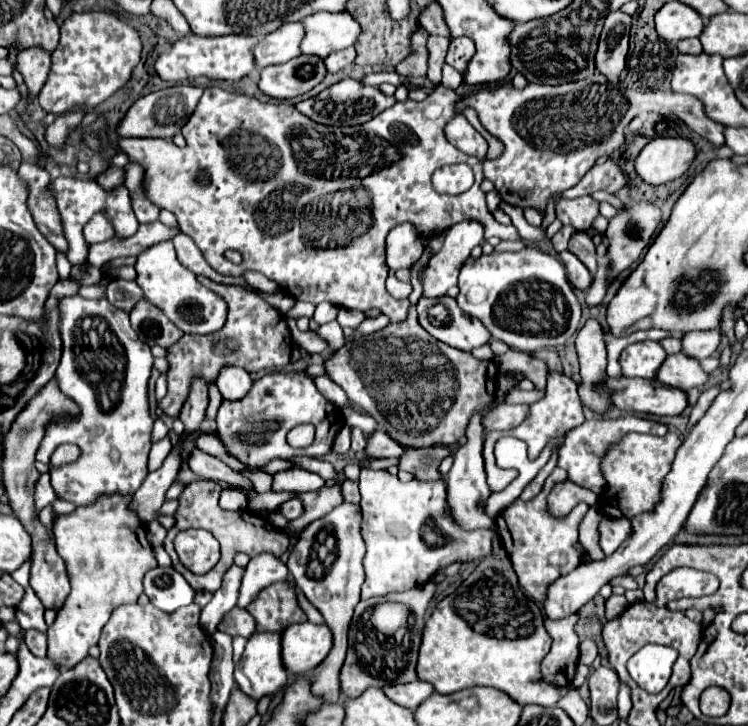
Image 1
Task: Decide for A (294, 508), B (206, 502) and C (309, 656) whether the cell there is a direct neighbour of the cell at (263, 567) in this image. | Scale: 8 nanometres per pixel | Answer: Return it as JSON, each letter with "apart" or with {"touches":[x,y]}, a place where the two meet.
{"A":"apart","B":{"touches":[265,551]},"C":"apart"}

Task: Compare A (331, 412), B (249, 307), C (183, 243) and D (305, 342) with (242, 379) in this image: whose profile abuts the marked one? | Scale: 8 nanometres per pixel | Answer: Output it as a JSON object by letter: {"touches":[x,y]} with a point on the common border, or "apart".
{"A":{"touches":[242,397]},"B":{"touches":[231,365]},"C":"apart","D":"apart"}

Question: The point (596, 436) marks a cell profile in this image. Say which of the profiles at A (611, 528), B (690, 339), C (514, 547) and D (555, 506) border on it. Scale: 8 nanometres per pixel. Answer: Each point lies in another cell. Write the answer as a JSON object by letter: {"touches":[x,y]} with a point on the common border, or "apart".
{"A":"apart","B":"apart","C":{"touches":[565,471]},"D":{"touches":[584,487]}}

